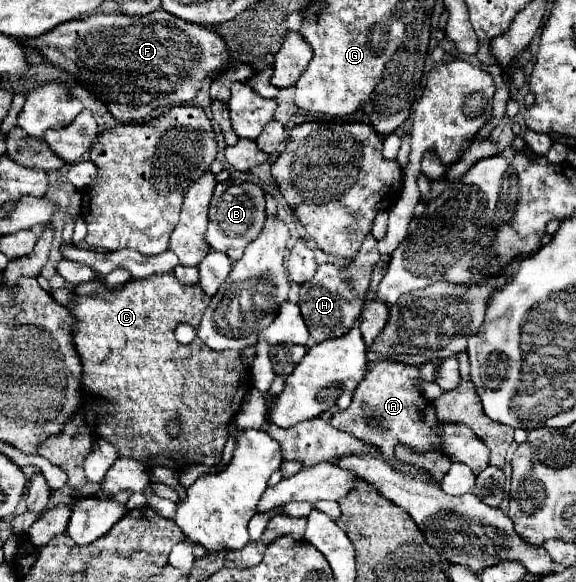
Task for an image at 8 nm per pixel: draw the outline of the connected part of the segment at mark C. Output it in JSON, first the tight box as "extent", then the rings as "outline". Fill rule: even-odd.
{"extent":[66,272,252,470],"outline":[[[172,272],[154,274],[146,280],[128,280],[116,290],[102,286],[100,278],[78,284],[74,288],[74,300],[66,308],[76,318],[72,342],[84,368],[82,386],[86,388],[86,394],[98,400],[98,404],[94,404],[94,408],[98,408],[98,432],[112,432],[112,436],[106,440],[118,448],[122,458],[134,458],[138,462],[142,460],[146,468],[168,466],[172,470],[194,462],[204,466],[218,464],[228,440],[226,426],[240,406],[238,398],[226,398],[220,392],[248,392],[252,376],[240,362],[238,350],[214,352],[198,340],[188,346],[176,342],[176,326],[186,322],[192,328],[198,328],[208,302],[210,298],[198,290],[198,284],[184,286]],[[172,418],[180,422],[180,438],[170,438],[166,434],[166,422]]]}

